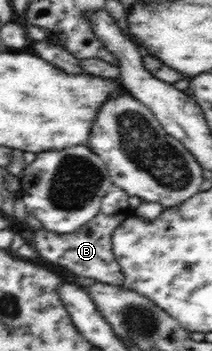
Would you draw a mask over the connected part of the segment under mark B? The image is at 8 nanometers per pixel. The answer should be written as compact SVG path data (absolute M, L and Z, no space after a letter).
M115 187L111 192L106 193L101 201L100 211L84 227L70 234L58 234L39 228L30 243L38 251L40 258L44 258L54 266L70 270L72 274L76 274L76 277L91 278L103 284L122 287L125 275L113 253L111 238L115 228L135 214L130 208L128 198L130 198L128 193Z

